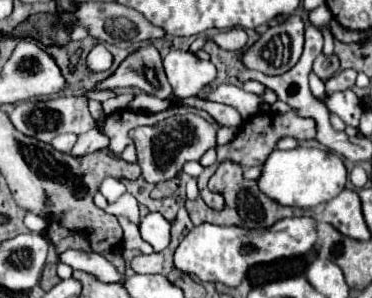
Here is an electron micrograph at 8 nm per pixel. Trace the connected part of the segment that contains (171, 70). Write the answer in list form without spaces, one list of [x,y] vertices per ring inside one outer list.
[[[171,50],[163,58],[163,66],[177,98],[197,96],[207,84],[215,80],[215,66],[209,60],[199,60],[191,52]]]

